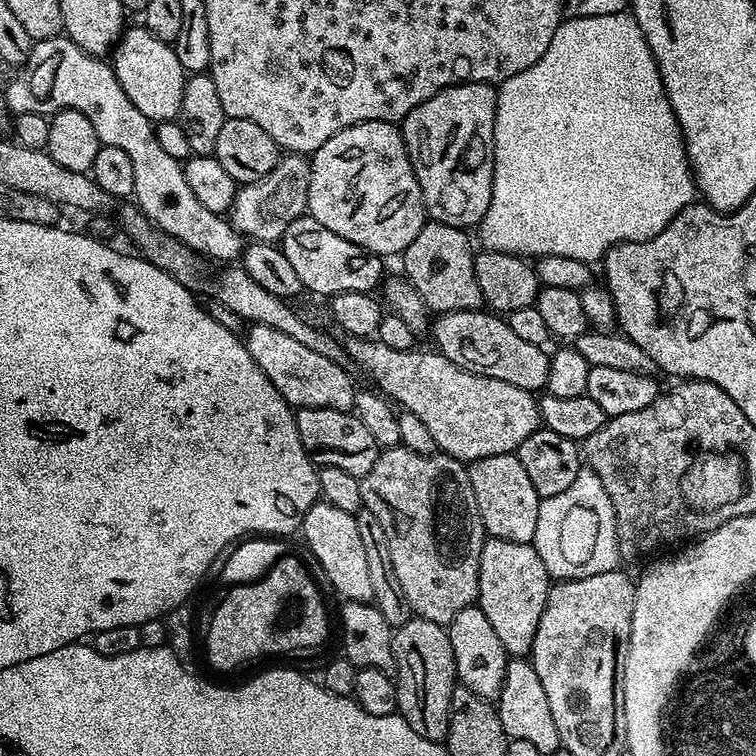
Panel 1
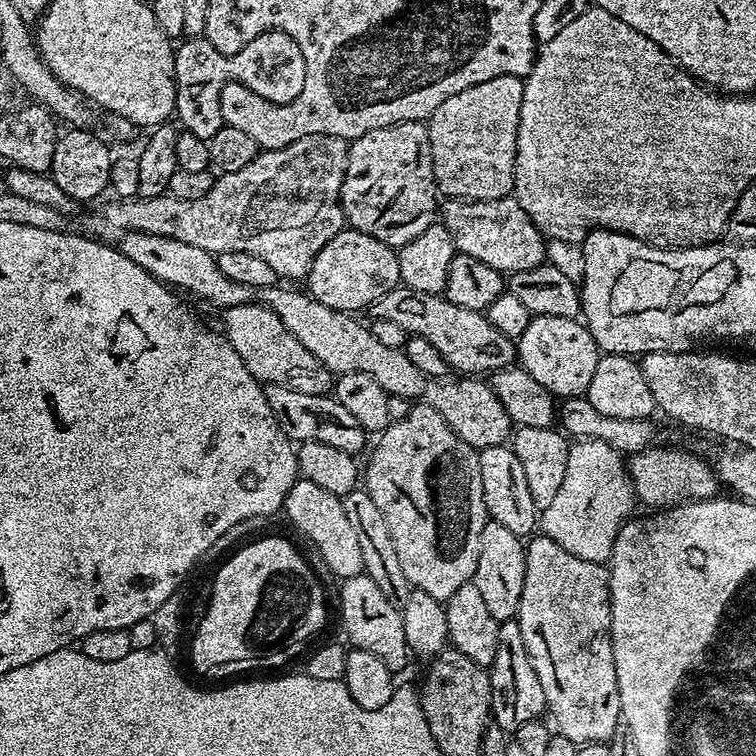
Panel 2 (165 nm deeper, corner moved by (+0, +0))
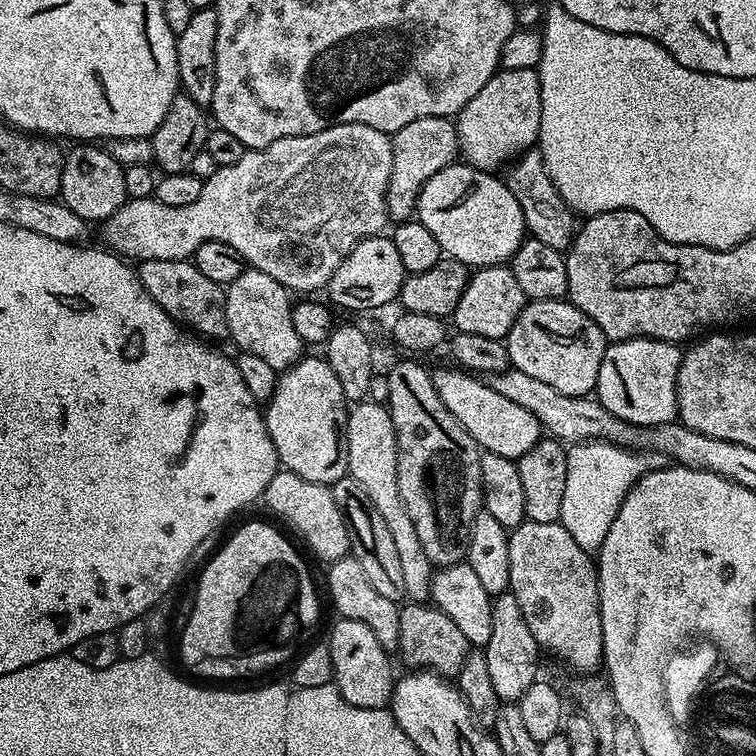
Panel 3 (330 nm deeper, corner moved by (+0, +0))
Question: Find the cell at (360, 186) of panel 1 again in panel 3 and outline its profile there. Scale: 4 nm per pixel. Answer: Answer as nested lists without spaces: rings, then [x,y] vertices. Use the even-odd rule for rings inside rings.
[[[431,116],[418,118],[402,130],[391,133],[392,177],[388,183],[388,215],[393,221],[403,222],[415,213],[416,199],[422,186],[438,170],[453,163],[460,152],[459,134],[456,125],[449,117]]]

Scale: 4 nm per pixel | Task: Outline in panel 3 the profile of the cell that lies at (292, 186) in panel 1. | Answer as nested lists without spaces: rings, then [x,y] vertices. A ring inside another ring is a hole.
[[[334,124],[331,128],[315,132],[309,136],[278,138],[278,142],[274,142],[268,148],[253,148],[245,151],[244,156],[238,158],[238,162],[234,162],[225,168],[219,167],[213,177],[205,180],[202,194],[198,194],[198,199],[195,202],[190,202],[190,206],[166,206],[152,196],[147,196],[141,200],[129,199],[106,221],[108,240],[113,244],[109,245],[121,257],[129,258],[128,256],[133,256],[133,261],[139,262],[141,260],[153,260],[154,258],[186,260],[195,257],[198,246],[202,246],[202,242],[207,240],[226,242],[226,246],[234,246],[234,250],[238,250],[238,254],[242,254],[242,258],[251,267],[270,274],[270,278],[278,281],[283,288],[287,288],[293,293],[316,294],[312,292],[318,291],[319,288],[321,291],[327,285],[334,274],[334,270],[338,270],[338,266],[344,261],[346,254],[350,254],[350,250],[354,250],[354,246],[359,240],[365,240],[368,236],[381,235],[385,231],[384,223],[389,223],[390,220],[388,215],[388,183],[391,177],[392,141],[389,133],[379,132],[365,124]]]

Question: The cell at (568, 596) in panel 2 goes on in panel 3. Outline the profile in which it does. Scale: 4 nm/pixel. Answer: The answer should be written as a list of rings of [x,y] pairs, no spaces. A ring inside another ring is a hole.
[[[523,520],[508,532],[509,593],[518,598],[522,618],[530,626],[537,645],[553,652],[560,660],[568,660],[577,673],[588,674],[600,668],[604,659],[602,614],[600,613],[600,581],[593,557],[559,522]]]

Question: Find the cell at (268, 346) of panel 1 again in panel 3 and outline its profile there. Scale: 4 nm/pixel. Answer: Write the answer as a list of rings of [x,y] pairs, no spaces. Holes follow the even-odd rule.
[[[248,266],[242,274],[238,274],[238,278],[234,278],[234,282],[225,287],[224,293],[228,336],[237,344],[240,352],[258,354],[258,358],[262,358],[271,368],[277,370],[289,368],[301,360],[306,346],[298,338],[298,330],[294,330],[294,300],[289,289],[283,288],[278,281],[270,278],[270,274]]]

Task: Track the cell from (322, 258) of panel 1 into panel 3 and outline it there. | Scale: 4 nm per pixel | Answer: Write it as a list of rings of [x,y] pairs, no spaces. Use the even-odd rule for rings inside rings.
[[[387,235],[368,236],[359,240],[346,254],[346,258],[334,270],[331,280],[326,285],[326,292],[332,295],[331,303],[337,309],[349,308],[352,312],[368,312],[371,308],[380,308],[397,299],[400,288],[404,285],[406,273],[402,266],[402,257],[397,247]]]

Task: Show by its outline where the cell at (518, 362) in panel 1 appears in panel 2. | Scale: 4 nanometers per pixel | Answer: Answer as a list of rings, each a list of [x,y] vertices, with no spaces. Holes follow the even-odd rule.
[[[398,286],[372,305],[371,315],[378,320],[394,322],[402,326],[409,336],[426,338],[438,354],[448,364],[449,369],[458,371],[460,374],[491,374],[511,368],[517,363],[518,348],[502,330],[498,330],[488,320],[487,315],[474,310],[465,310],[463,306],[454,306],[454,302],[444,299],[440,294],[426,294],[422,290],[410,290],[403,286]]]

